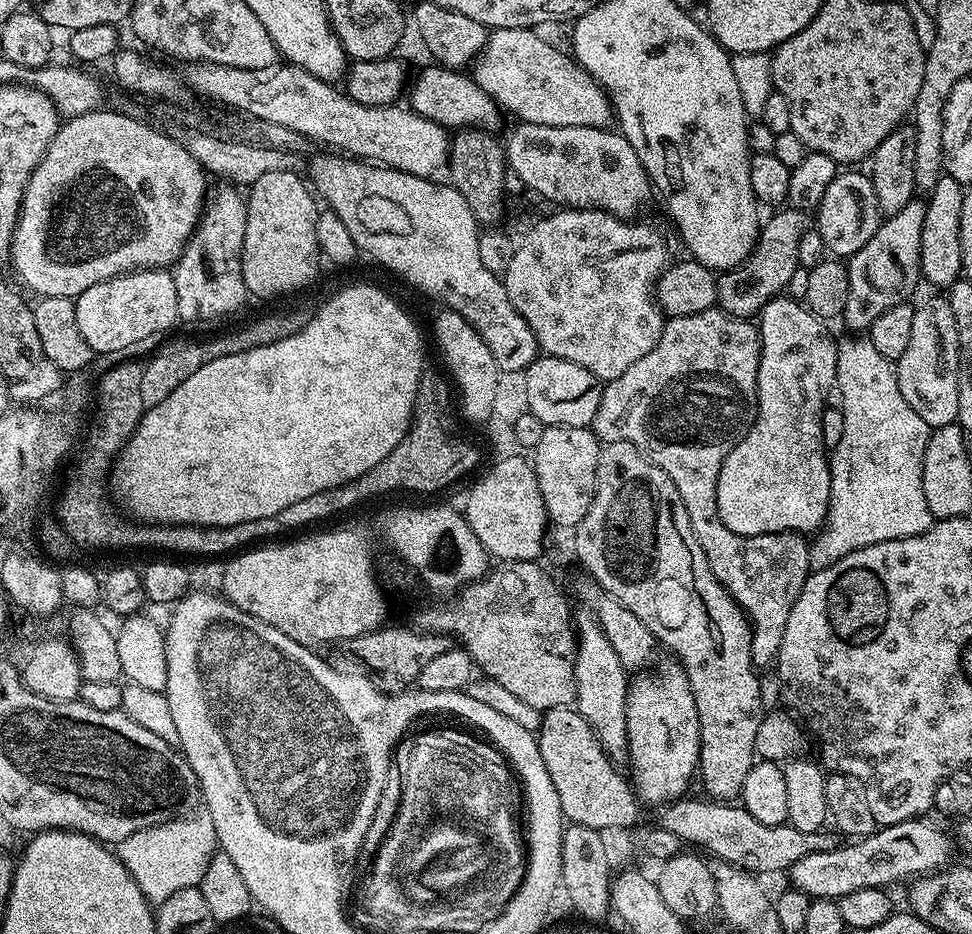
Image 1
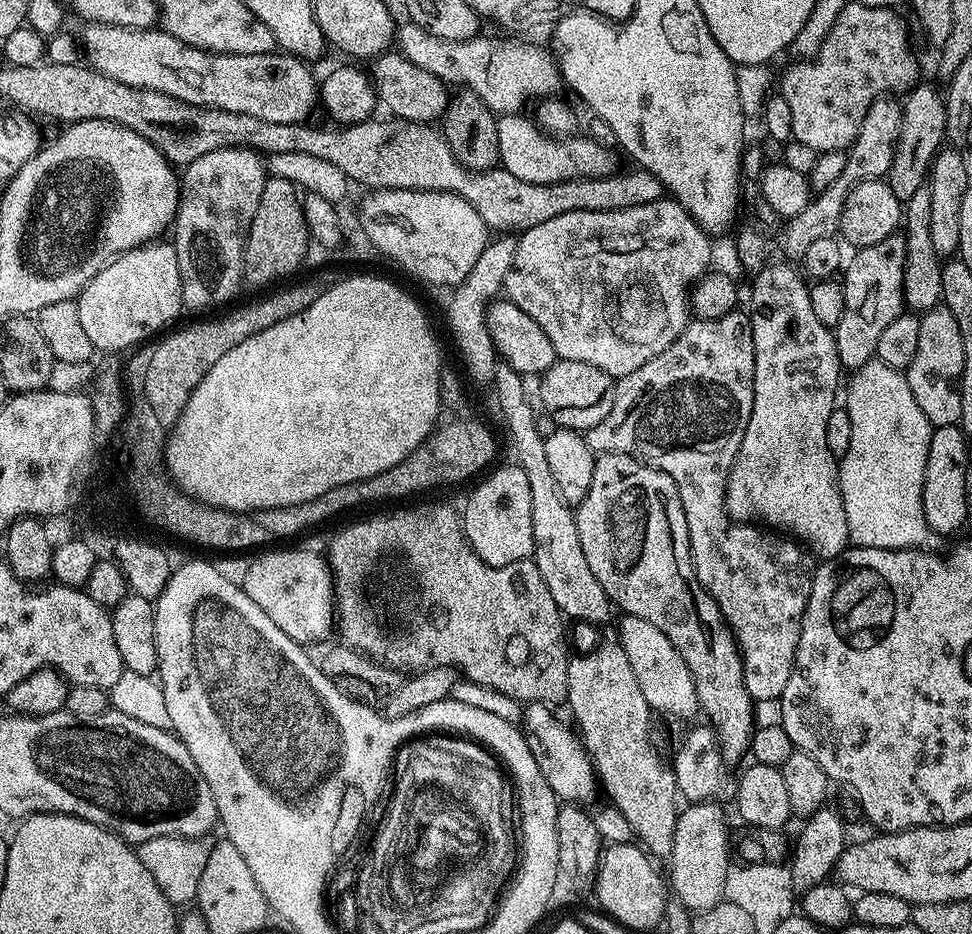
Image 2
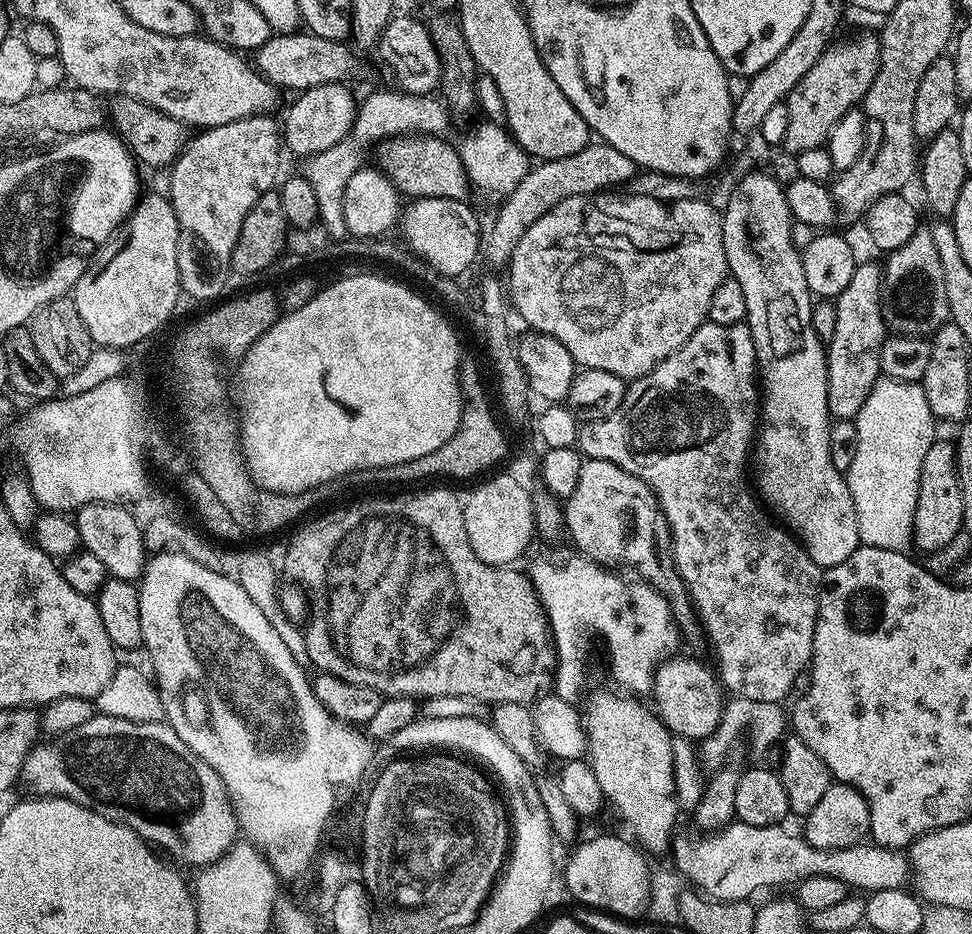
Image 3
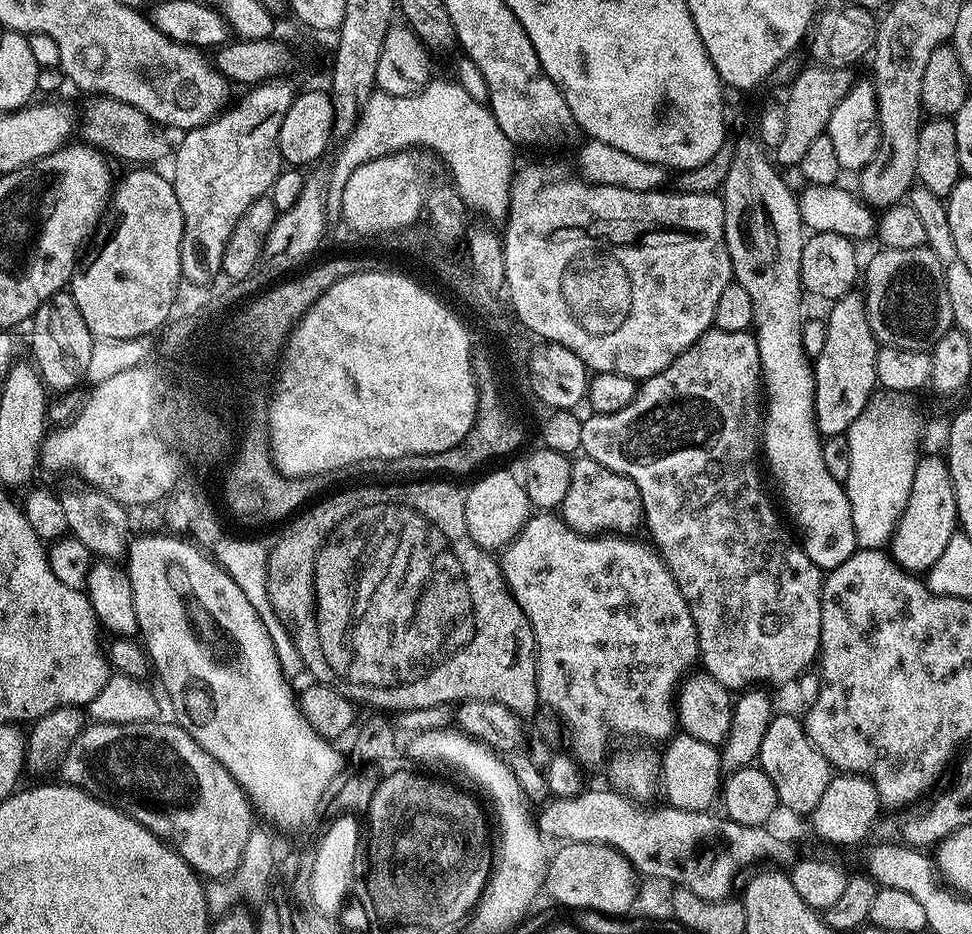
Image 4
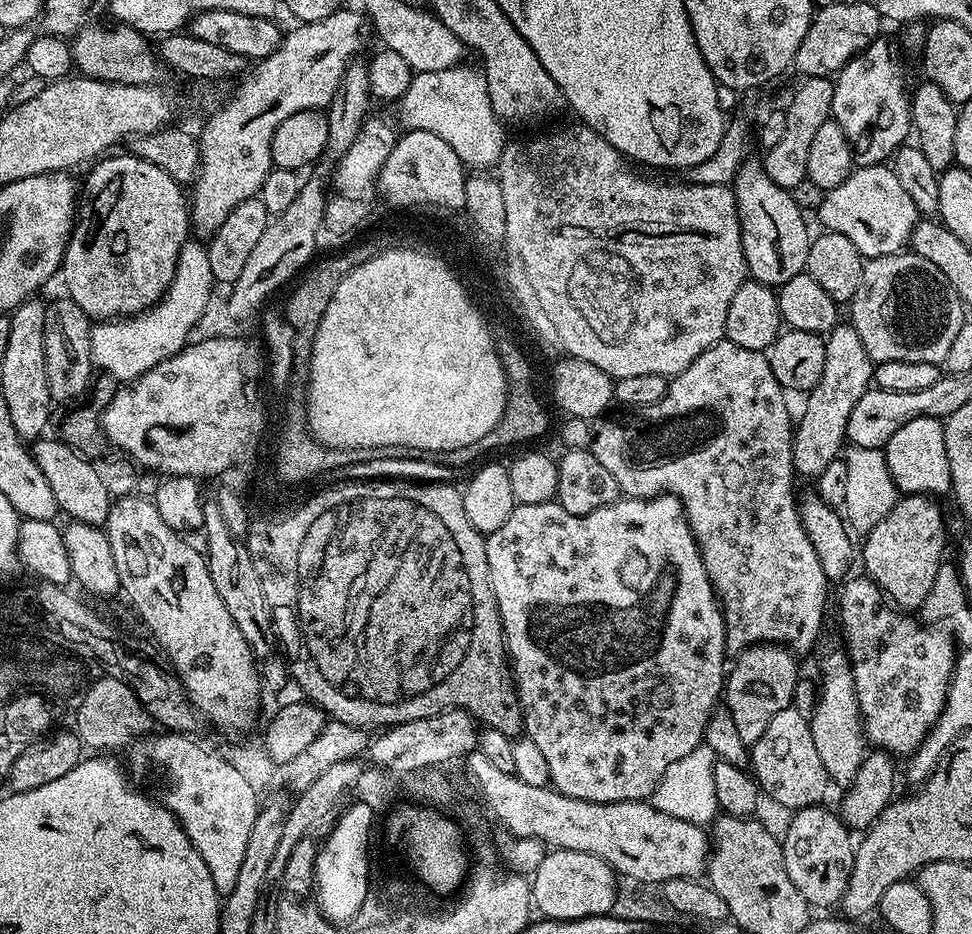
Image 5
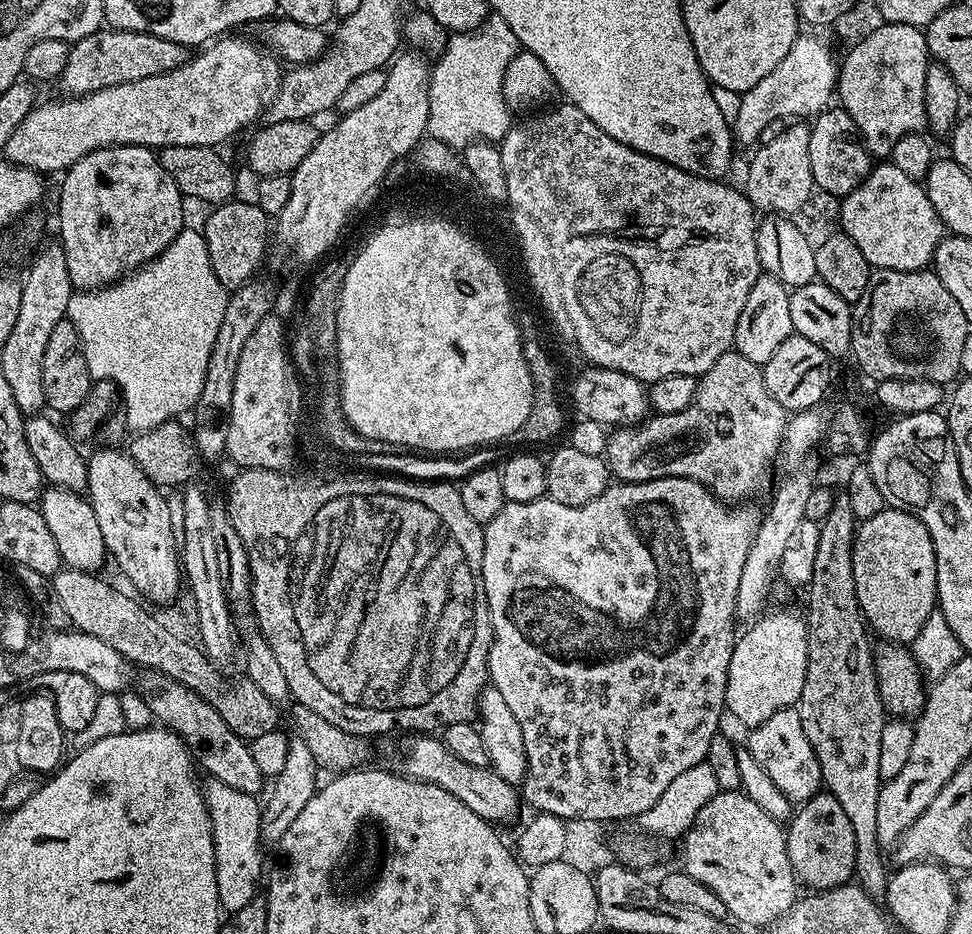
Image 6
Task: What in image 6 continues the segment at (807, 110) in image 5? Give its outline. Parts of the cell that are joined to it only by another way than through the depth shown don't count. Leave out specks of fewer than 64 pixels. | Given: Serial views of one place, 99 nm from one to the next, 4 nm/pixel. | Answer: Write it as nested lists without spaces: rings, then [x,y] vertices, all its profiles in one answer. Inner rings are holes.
[[[804,122],[789,123],[781,127],[778,138],[760,144],[756,150],[742,183],[748,201],[761,213],[791,217],[796,214],[792,212],[811,201],[814,191],[814,170],[810,170],[809,125]]]

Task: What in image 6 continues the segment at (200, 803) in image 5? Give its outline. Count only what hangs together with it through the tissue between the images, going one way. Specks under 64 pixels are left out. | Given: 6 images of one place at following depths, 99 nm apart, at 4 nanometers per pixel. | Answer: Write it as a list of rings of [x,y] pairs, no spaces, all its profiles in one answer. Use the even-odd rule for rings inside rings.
[[[209,779],[203,785],[204,804],[208,807],[208,817],[212,823],[212,841],[214,842],[214,854],[216,855],[216,877],[218,878],[218,898],[220,899],[221,909],[225,913],[231,914],[242,910],[248,902],[258,895],[256,883],[261,883],[262,872],[260,876],[260,848],[262,841],[260,839],[260,815],[261,801],[256,796],[246,794],[242,790],[234,790],[222,782]]]

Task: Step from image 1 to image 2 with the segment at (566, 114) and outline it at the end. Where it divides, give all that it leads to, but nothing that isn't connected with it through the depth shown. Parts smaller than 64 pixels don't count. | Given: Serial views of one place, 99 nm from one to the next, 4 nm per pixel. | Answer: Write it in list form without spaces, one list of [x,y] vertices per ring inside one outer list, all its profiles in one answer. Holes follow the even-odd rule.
[[[404,22],[397,27],[394,44],[400,55],[414,66],[434,74],[434,78],[444,81],[449,86],[464,83],[460,85],[463,85],[467,91],[478,94],[478,98],[486,102],[491,112],[516,114],[523,109],[520,107],[527,100],[539,102],[547,97],[555,97],[560,92],[559,88],[562,88],[562,81],[560,68],[547,47],[539,48],[536,44],[523,44],[520,38],[512,39],[516,40],[490,40],[483,34],[477,34],[470,40],[439,40],[426,30],[419,28],[417,24]]]

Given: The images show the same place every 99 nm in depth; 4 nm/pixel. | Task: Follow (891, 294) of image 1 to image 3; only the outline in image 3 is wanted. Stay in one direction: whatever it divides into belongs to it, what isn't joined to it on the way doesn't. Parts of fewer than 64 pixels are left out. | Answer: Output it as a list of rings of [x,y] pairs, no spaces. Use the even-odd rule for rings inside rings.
[[[864,262],[857,263],[854,270],[854,278],[850,278],[850,286],[846,286],[846,290],[842,290],[842,294],[835,297],[834,303],[836,306],[836,321],[834,322],[834,338],[827,341],[826,351],[828,353],[828,414],[829,417],[837,420],[851,420],[857,414],[858,410],[862,410],[862,402],[866,402],[866,394],[870,394],[870,390],[874,386],[874,382],[879,380],[882,373],[880,371],[880,348],[883,346],[886,339],[886,329],[884,327],[884,319],[880,313],[880,278],[882,275],[882,268],[877,264],[864,264]]]

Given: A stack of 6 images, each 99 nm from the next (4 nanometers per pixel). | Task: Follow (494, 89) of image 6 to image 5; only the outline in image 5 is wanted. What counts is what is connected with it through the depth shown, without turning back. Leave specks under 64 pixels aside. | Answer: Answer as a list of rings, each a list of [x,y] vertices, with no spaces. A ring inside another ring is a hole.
[[[457,66],[446,70],[430,70],[429,72],[417,72],[413,75],[406,94],[398,101],[400,107],[400,120],[405,129],[428,130],[438,134],[447,145],[454,148],[454,153],[468,170],[492,170],[499,165],[500,155],[506,143],[504,137],[505,125],[496,116],[491,106],[490,94],[487,93],[487,82],[483,71],[479,67],[464,68]]]

